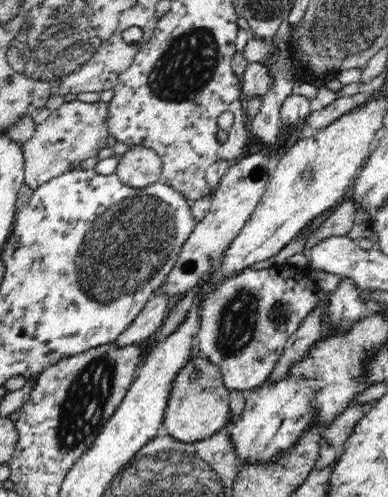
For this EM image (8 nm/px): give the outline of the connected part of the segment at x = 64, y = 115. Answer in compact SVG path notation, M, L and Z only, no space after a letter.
M73 100L63 102L52 110L49 117L36 125L34 135L22 144L24 157L24 183L36 190L40 185L73 171L81 161L93 157L107 147L106 139L110 133L104 119L108 112L108 103L98 100L93 103Z

